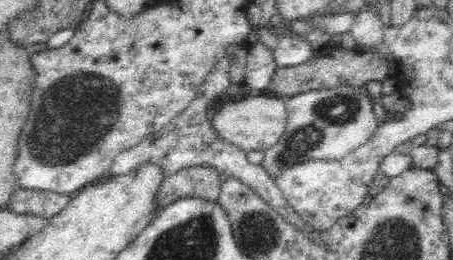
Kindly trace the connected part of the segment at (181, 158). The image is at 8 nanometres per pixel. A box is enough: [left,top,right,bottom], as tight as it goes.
[110,56,313,234]

